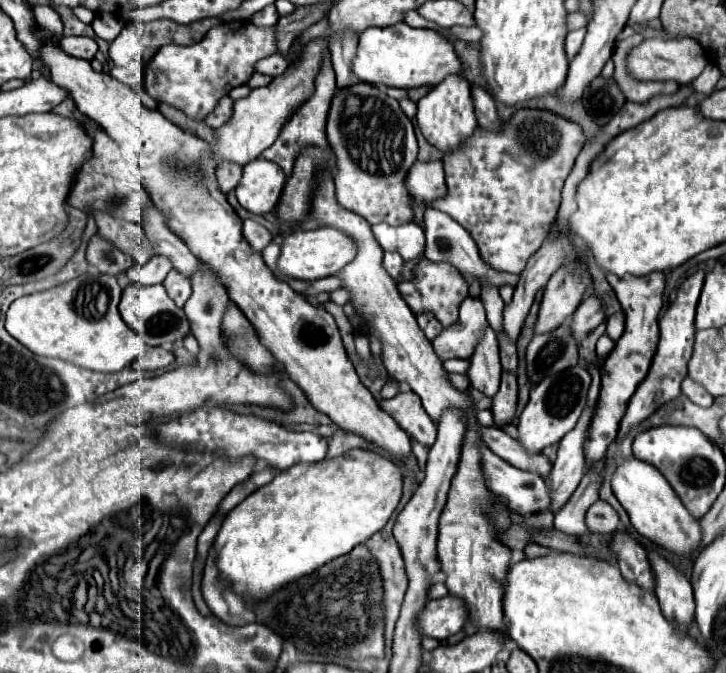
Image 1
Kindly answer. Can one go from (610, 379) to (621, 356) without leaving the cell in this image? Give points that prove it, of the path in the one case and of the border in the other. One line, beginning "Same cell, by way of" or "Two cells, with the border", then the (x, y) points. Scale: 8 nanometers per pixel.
Same cell, by way of (621, 370)

